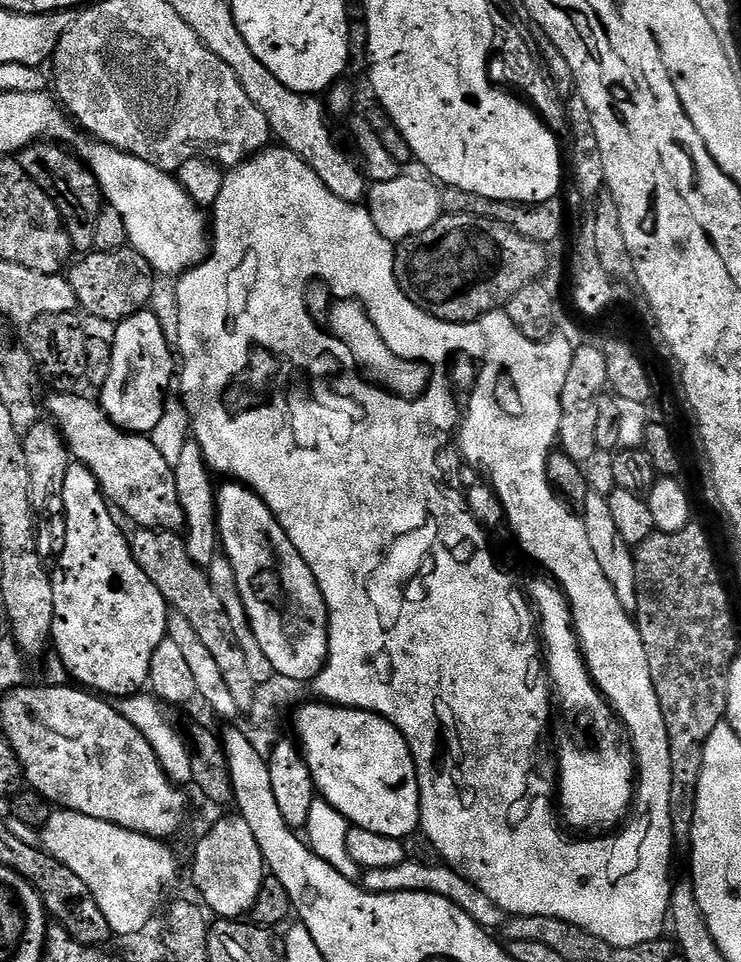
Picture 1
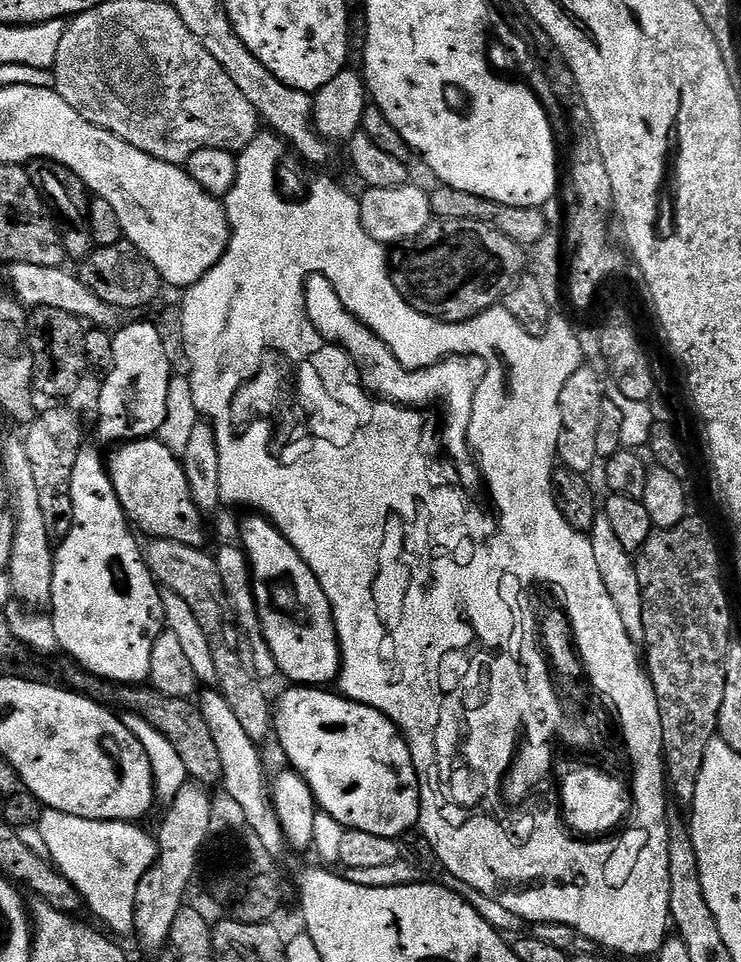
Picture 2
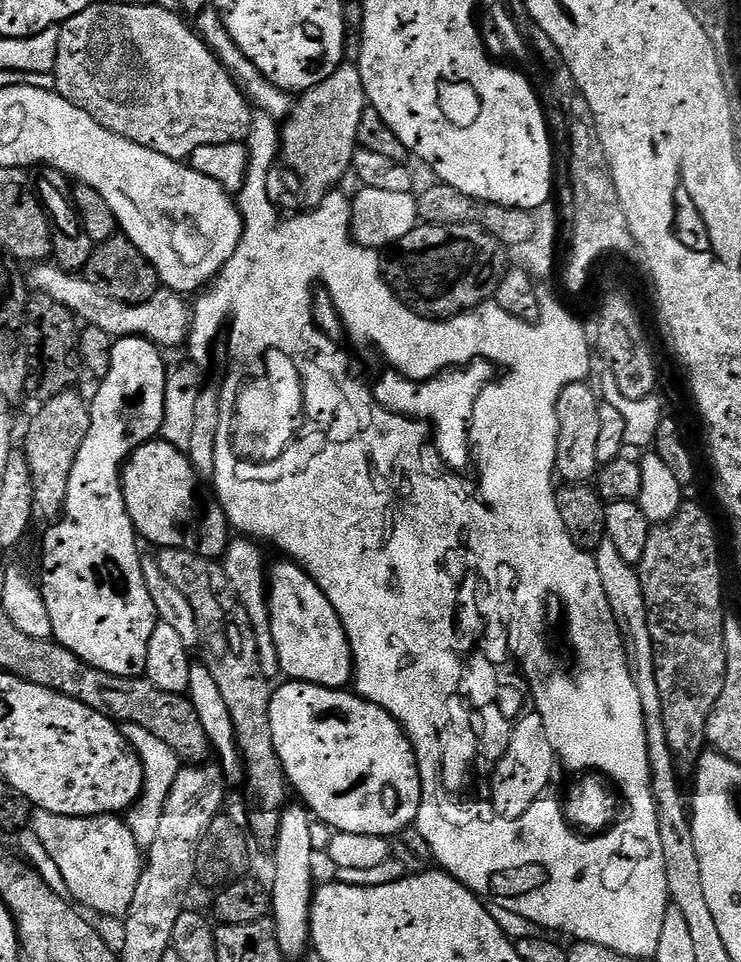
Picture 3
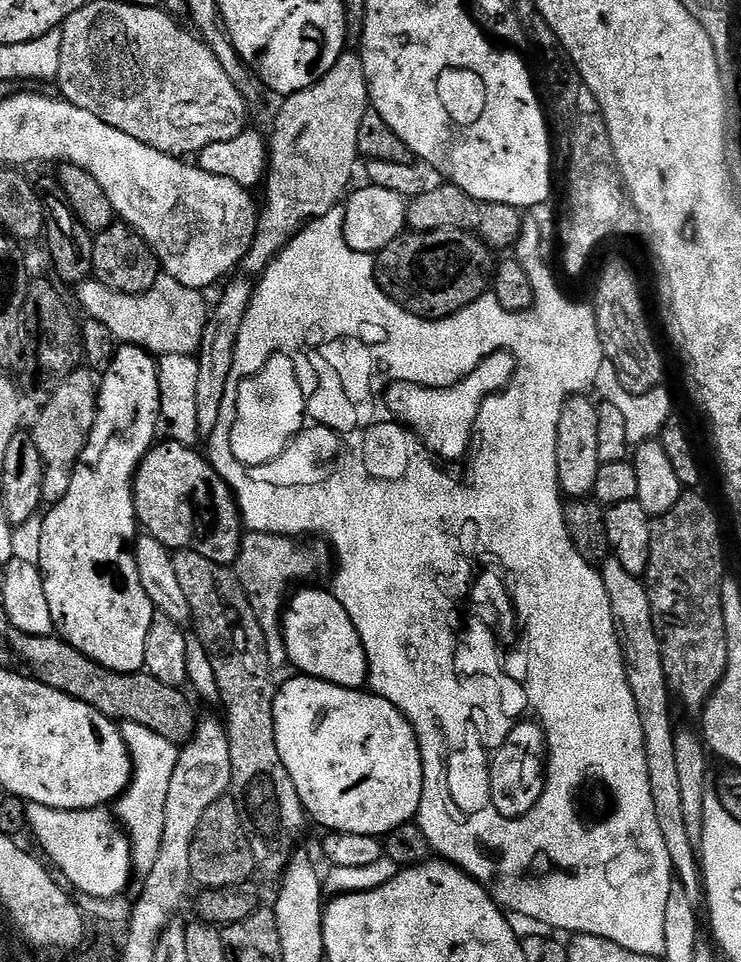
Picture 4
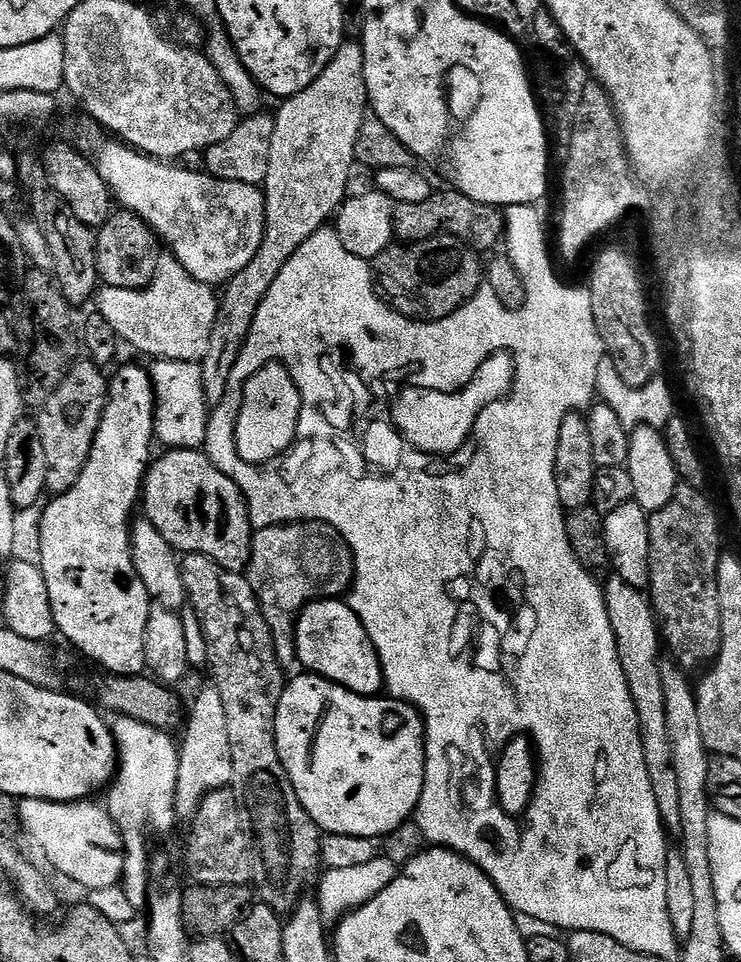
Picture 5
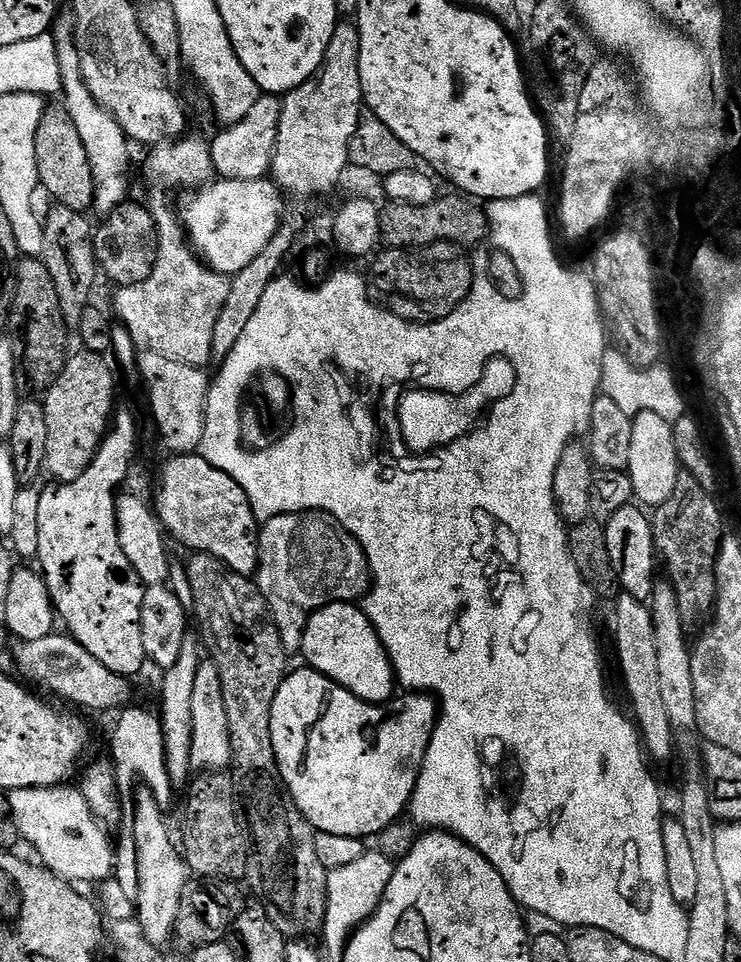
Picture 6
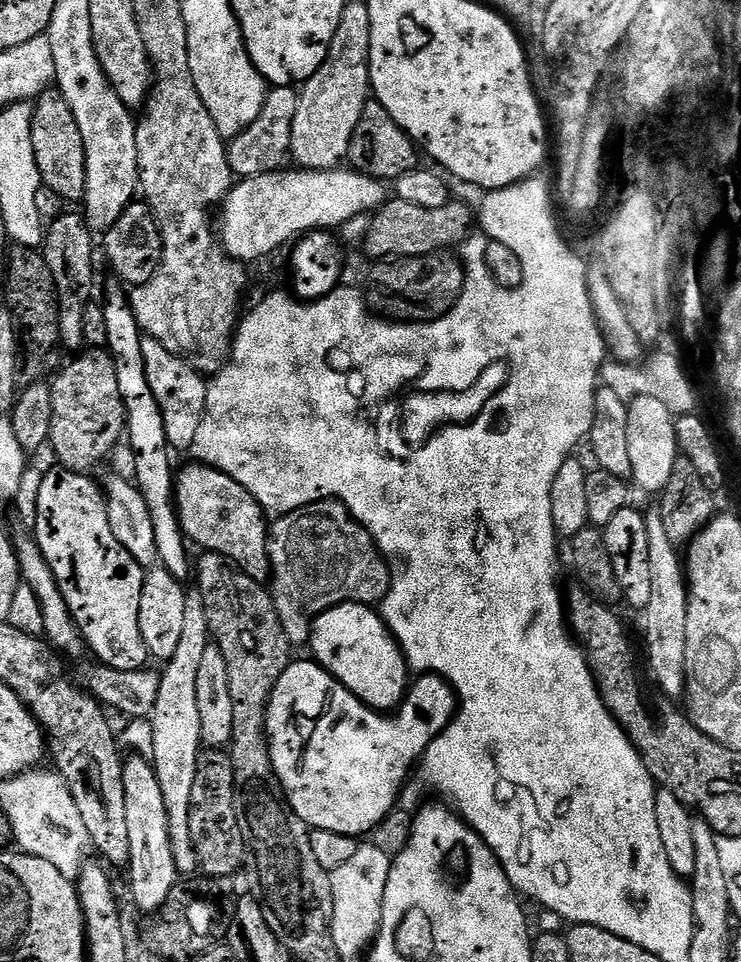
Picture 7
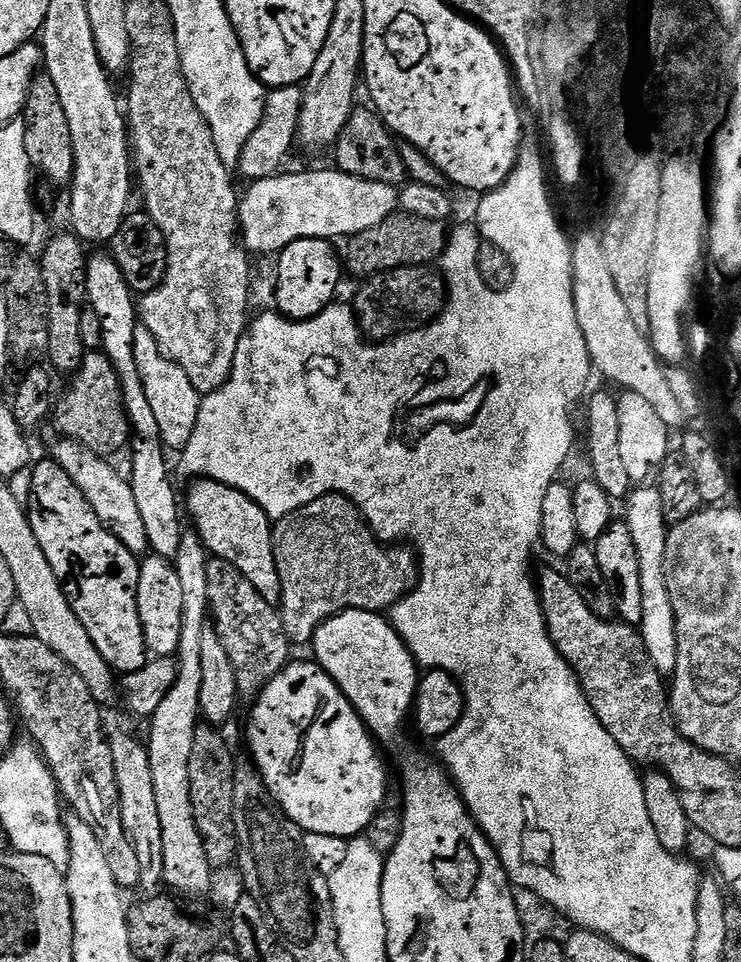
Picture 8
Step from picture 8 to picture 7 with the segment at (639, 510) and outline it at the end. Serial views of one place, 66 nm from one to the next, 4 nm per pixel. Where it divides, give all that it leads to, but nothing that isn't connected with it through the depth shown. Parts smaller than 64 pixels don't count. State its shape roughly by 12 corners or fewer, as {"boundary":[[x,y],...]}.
{"boundary":[[659,519],[647,521],[644,648],[657,686],[686,692],[686,578]]}

